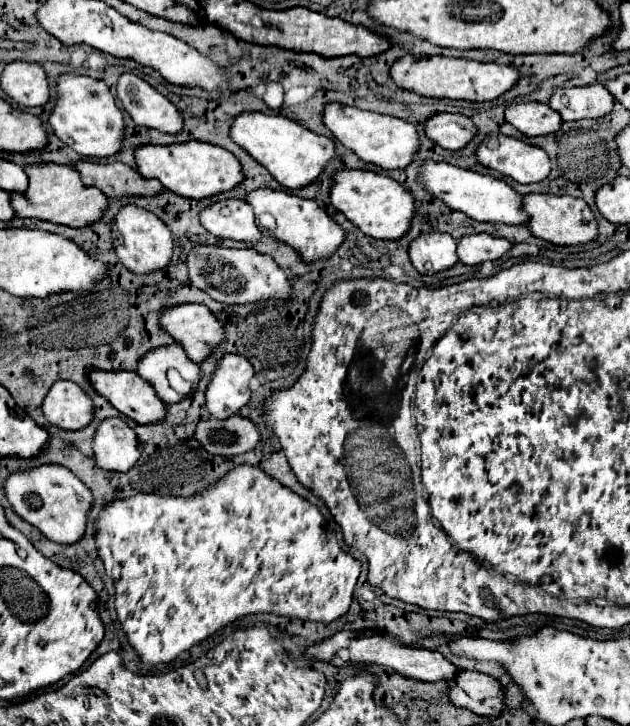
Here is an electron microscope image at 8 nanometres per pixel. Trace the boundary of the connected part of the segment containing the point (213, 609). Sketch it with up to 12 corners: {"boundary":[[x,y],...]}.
{"boundary":[[252,465],[106,503],[142,663],[272,613],[330,623],[360,563]]}

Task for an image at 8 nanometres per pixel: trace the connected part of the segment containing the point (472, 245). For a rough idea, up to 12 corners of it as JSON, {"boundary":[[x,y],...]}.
{"boundary":[[492,235],[456,241],[460,263],[500,259],[510,241]]}

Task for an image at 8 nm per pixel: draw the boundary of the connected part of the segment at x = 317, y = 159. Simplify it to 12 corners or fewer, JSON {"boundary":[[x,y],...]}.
{"boundary":[[264,113],[234,117],[230,139],[284,187],[312,183],[334,143]]}

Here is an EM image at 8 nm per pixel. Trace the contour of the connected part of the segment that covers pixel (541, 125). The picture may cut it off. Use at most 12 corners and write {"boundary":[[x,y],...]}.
{"boundary":[[516,103],[506,121],[526,137],[560,129],[546,103]]}

